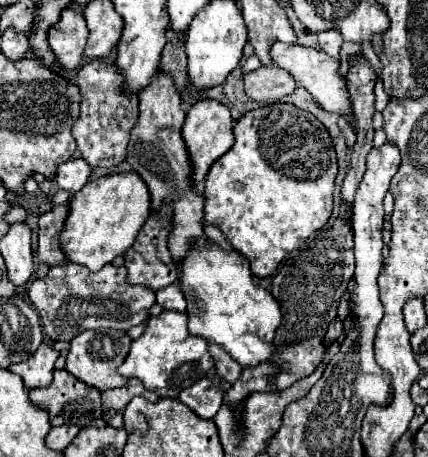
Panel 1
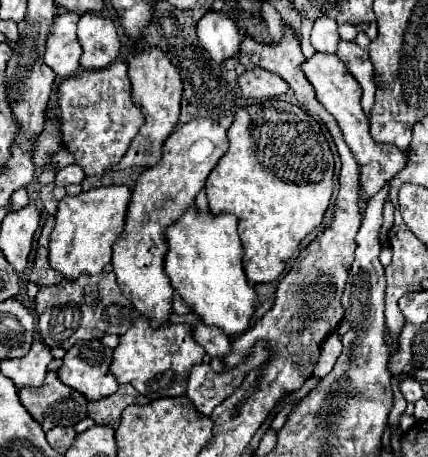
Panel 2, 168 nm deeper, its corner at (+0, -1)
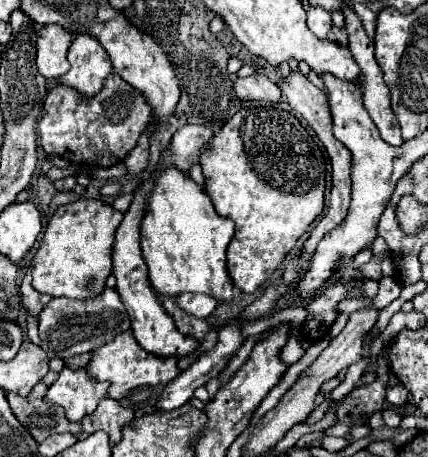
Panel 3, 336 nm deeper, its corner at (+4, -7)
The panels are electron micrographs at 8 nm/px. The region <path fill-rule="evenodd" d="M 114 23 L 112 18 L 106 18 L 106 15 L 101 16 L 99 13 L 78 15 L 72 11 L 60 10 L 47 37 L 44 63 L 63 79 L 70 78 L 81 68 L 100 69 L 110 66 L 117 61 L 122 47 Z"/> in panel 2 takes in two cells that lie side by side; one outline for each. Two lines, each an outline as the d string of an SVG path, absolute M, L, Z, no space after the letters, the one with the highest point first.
M60 10L49 31L44 63L52 68L60 78L67 79L78 72L82 45L77 38L77 24L81 15Z
M99 13L81 14L77 24L77 38L83 50L80 67L100 69L117 61L122 46L114 23Z

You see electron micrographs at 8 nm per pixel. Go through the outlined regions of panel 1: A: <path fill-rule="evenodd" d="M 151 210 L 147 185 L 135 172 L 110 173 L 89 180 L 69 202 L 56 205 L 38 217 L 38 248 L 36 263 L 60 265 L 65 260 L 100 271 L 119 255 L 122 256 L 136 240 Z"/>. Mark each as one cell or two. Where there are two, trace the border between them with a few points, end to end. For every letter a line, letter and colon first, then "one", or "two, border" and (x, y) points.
A: two, border (68, 202), (67, 215), (64, 218), (63, 226), (57, 234), (59, 248), (65, 259)

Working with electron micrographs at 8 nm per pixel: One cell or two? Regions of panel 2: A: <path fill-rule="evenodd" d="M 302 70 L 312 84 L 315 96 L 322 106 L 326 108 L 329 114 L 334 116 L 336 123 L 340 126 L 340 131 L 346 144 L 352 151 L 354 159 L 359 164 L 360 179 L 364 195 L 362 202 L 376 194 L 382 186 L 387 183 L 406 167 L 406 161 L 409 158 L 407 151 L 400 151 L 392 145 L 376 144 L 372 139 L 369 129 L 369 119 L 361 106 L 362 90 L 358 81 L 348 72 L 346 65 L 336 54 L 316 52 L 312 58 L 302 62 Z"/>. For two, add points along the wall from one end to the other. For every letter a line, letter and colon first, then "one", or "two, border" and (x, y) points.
A: one

